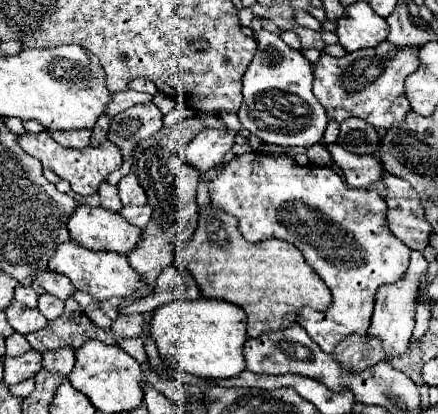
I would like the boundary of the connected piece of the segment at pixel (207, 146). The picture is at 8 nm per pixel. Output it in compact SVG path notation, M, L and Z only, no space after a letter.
M205 128L201 130L185 148L185 158L191 166L195 166L199 172L209 170L211 166L219 164L223 156L233 146L233 130L213 130Z

